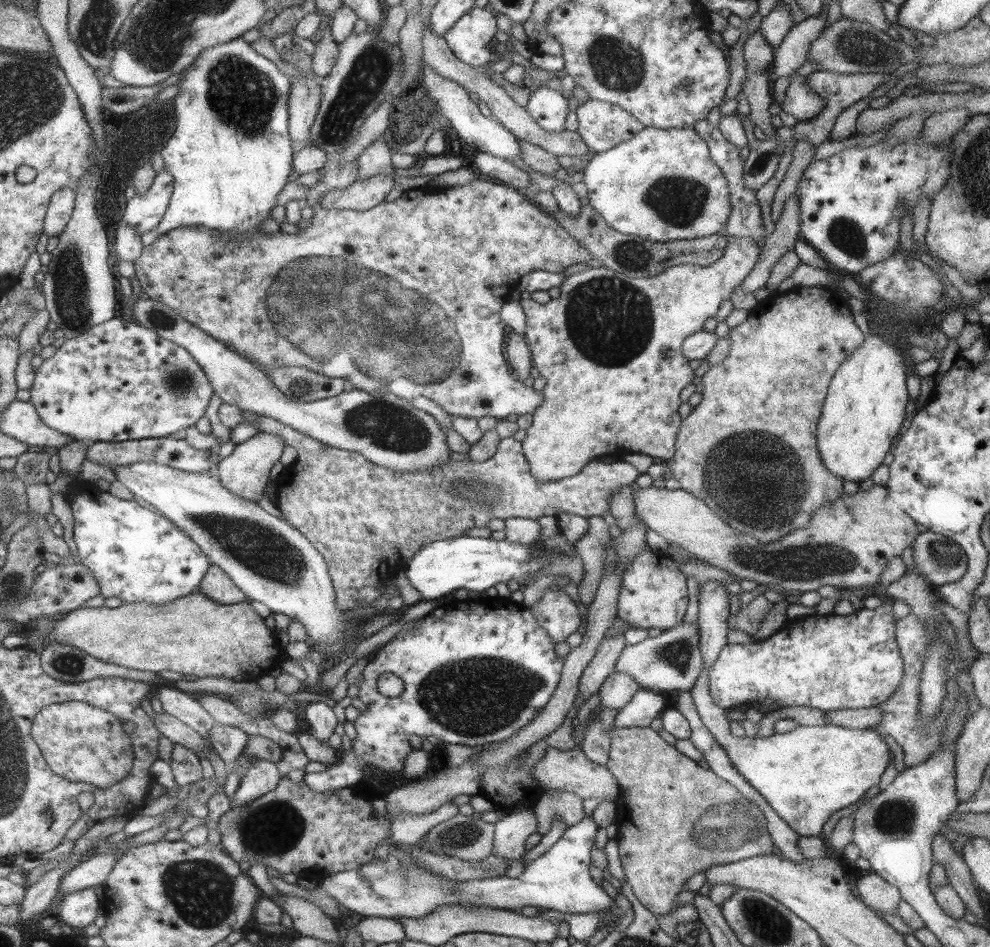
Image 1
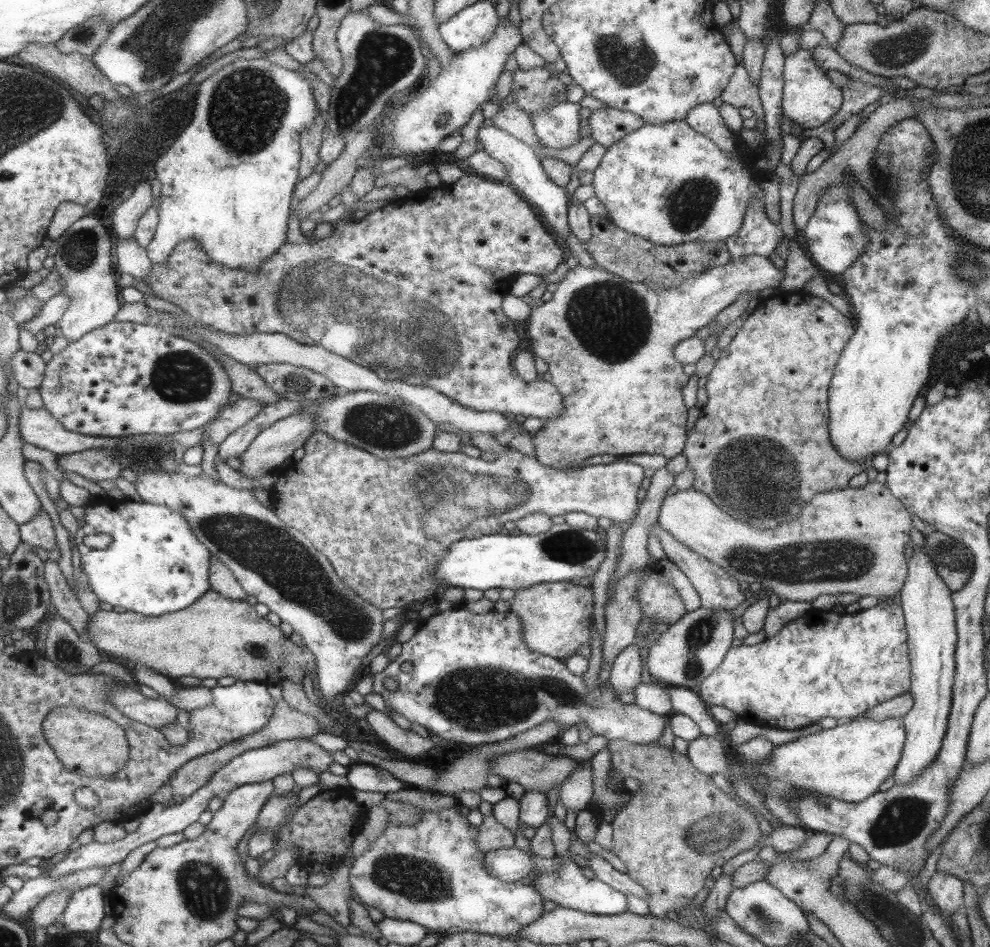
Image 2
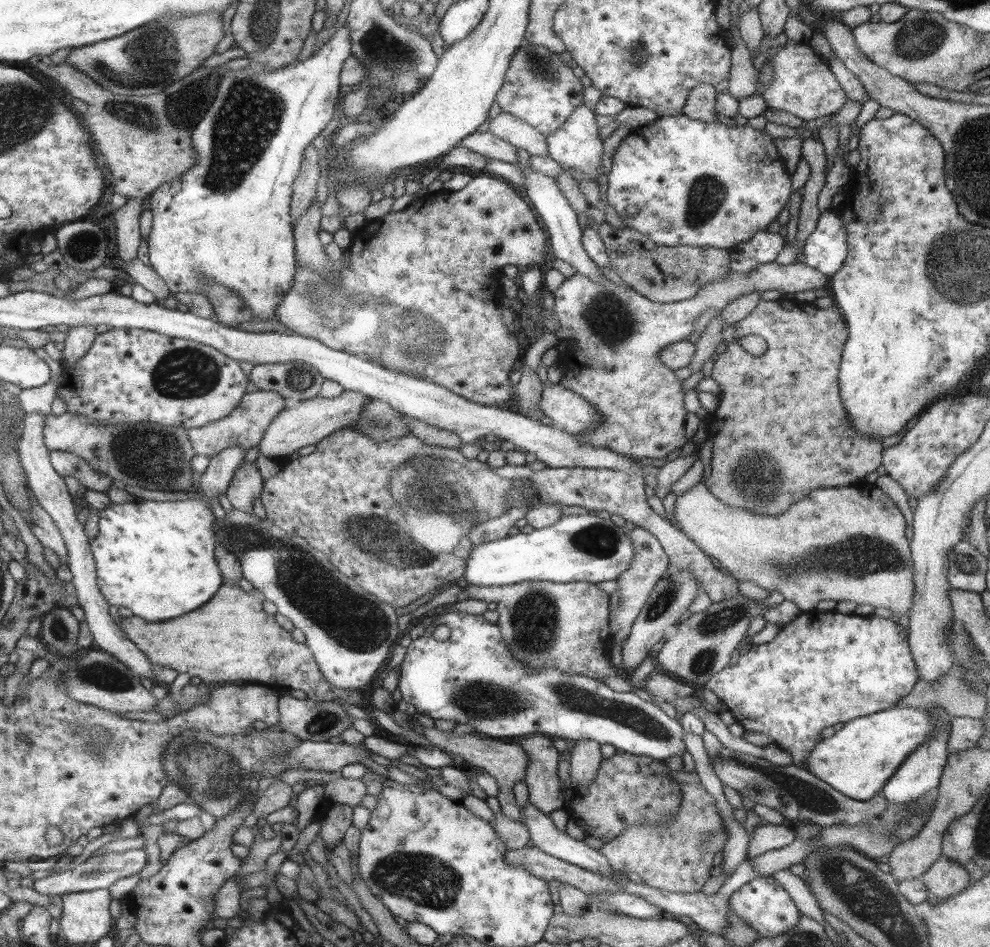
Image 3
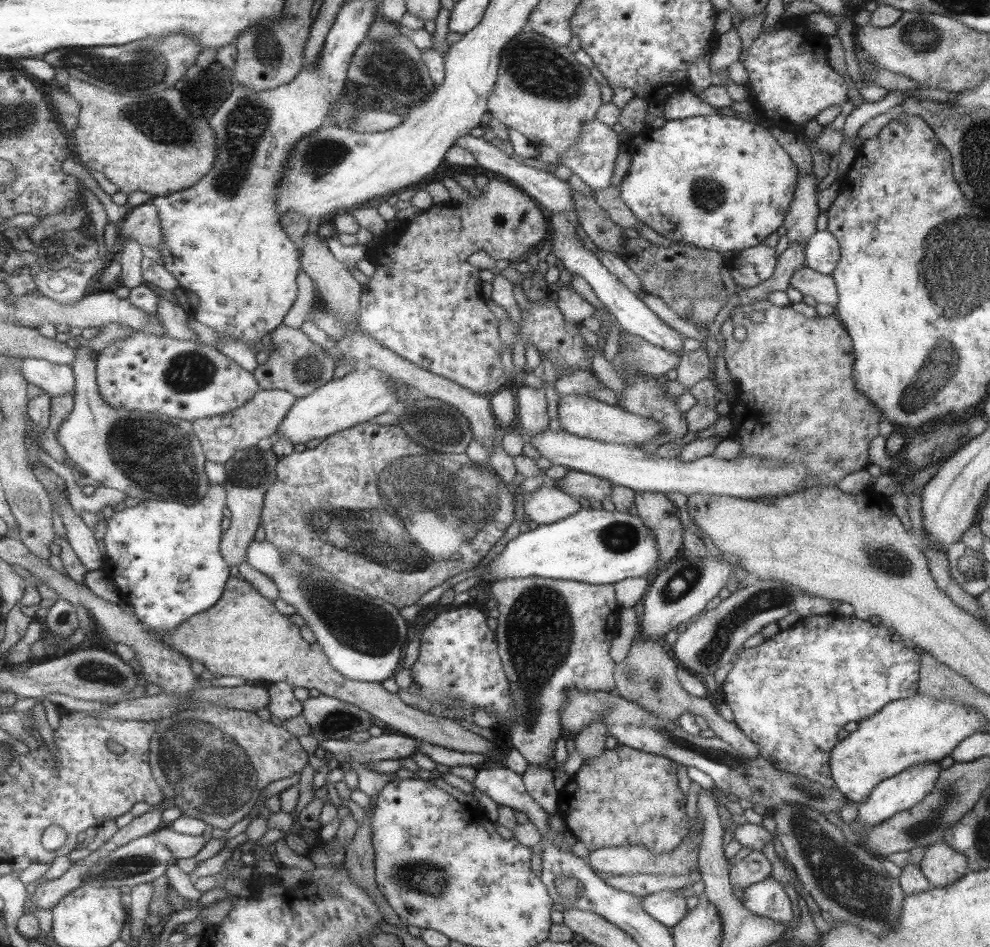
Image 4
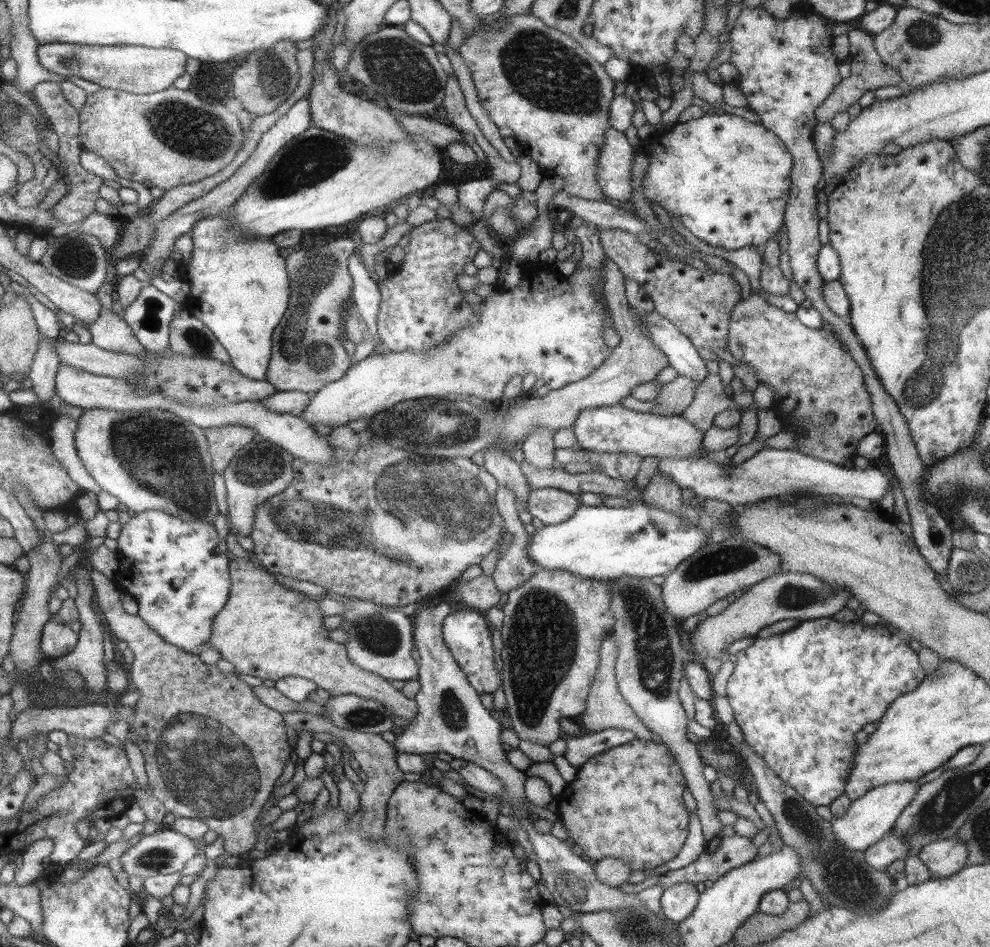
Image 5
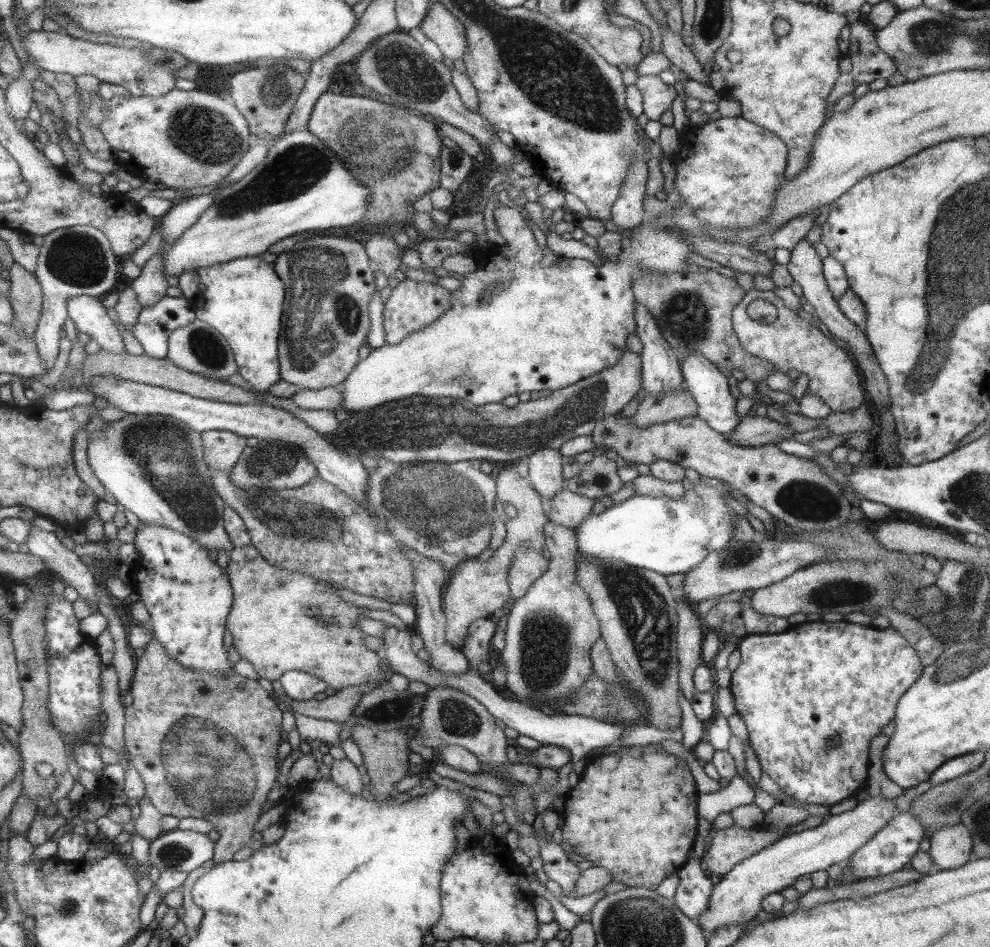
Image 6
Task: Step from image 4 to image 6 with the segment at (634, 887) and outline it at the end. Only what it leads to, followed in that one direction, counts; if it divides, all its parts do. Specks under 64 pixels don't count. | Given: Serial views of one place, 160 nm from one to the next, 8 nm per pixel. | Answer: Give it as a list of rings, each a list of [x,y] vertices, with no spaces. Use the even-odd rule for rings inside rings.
[[[735,824],[726,829],[713,830],[707,852],[698,858],[700,869],[710,872],[712,878],[720,877],[727,874],[734,864],[763,850],[785,834],[783,830],[763,832]]]

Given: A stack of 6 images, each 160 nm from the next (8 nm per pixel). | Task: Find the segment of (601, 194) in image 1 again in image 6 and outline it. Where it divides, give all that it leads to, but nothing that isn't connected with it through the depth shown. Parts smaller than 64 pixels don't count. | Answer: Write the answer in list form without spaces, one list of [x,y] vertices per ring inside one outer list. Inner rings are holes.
[[[726,116],[719,117],[716,120],[708,120],[702,126],[689,125],[687,128],[679,134],[679,148],[675,152],[675,157],[671,159],[671,162],[675,164],[675,178],[673,178],[673,187],[677,189],[679,198],[681,201],[687,203],[687,207],[693,211],[693,215],[697,217],[699,223],[707,225],[713,229],[721,229],[721,231],[735,231],[735,229],[743,229],[745,227],[753,227],[753,225],[759,225],[761,221],[767,219],[767,215],[771,213],[773,209],[773,195],[775,191],[781,187],[781,183],[784,180],[784,171],[786,167],[787,147],[786,144],[771,131],[766,128],[761,128],[758,124],[753,124],[748,120],[745,120],[741,116]]]

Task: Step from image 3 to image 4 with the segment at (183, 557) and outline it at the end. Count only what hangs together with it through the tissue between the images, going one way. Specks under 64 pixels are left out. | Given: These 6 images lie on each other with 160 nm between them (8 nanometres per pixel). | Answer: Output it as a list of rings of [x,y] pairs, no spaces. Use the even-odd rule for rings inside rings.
[[[210,483],[203,498],[193,504],[169,500],[141,501],[135,506],[124,507],[106,520],[103,544],[106,560],[103,566],[117,590],[134,610],[134,616],[149,630],[165,634],[185,619],[207,610],[221,596],[229,576],[229,566],[219,554],[222,529],[219,526],[223,508],[226,507],[224,483]]]

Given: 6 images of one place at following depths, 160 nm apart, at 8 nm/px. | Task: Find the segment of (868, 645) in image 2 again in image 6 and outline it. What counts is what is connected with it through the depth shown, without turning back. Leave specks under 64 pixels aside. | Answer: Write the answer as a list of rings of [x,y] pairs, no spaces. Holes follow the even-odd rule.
[[[809,618],[806,622],[799,623],[782,633],[777,634],[746,634],[737,644],[741,654],[741,662],[731,673],[728,686],[733,696],[734,709],[747,728],[748,742],[756,754],[761,770],[768,774],[775,785],[779,786],[787,796],[800,801],[803,804],[819,804],[830,807],[841,800],[854,797],[857,790],[867,787],[868,768],[868,744],[869,741],[881,734],[881,728],[895,716],[895,705],[905,690],[919,679],[922,669],[919,657],[915,649],[907,642],[907,639],[894,628],[879,629],[874,626],[865,626],[851,623],[844,619],[834,622],[825,622],[818,618]]]

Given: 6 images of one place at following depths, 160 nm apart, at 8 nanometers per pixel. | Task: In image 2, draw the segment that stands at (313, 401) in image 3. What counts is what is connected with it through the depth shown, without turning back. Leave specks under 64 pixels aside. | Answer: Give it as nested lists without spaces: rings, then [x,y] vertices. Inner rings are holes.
[[[293,412],[289,416],[277,419],[271,426],[260,430],[257,436],[239,453],[241,466],[236,470],[245,478],[259,479],[264,474],[272,472],[287,459],[291,459],[293,450],[299,448],[314,430],[312,414],[308,412]]]

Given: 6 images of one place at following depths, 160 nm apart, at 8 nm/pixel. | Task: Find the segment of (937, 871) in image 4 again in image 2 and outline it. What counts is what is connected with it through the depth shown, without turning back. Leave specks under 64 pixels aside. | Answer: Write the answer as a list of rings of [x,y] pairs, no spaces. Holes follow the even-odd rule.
[[[935,872],[926,884],[926,890],[939,910],[948,914],[962,908],[963,880],[944,872]]]

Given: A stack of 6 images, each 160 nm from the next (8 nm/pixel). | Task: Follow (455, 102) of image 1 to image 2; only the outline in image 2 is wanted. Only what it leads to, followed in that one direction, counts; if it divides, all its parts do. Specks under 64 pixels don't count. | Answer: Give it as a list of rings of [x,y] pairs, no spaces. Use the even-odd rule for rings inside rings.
[[[483,122],[477,128],[476,140],[478,140],[478,146],[482,151],[503,164],[505,174],[507,174],[505,183],[528,204],[533,204],[535,208],[538,208],[543,220],[549,224],[559,238],[565,241],[568,236],[567,232],[569,232],[569,226],[567,225],[567,194],[565,194],[565,190],[556,186],[547,178],[540,165],[537,149],[521,142],[518,138],[512,137],[509,133],[499,130],[490,122]]]

